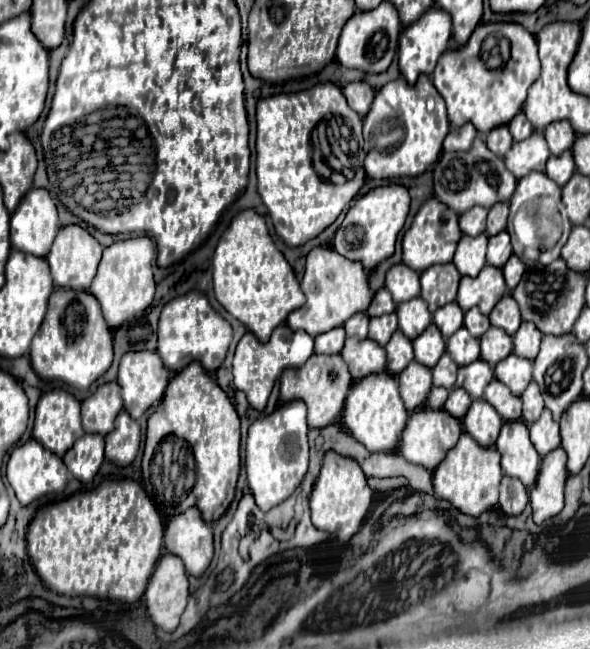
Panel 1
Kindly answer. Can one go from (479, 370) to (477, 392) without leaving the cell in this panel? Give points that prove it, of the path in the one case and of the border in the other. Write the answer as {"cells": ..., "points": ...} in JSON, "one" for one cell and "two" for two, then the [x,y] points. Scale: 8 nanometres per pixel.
{"cells":"one","points":[[469,380]]}

